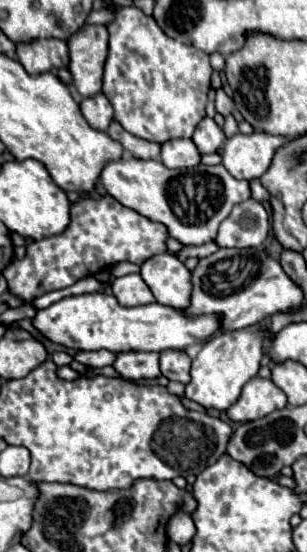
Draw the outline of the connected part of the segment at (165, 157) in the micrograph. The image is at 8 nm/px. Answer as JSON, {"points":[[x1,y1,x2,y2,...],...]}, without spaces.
{"points":[[169,140,161,144,161,162,167,168,193,168,201,160,201,154,193,140]]}

